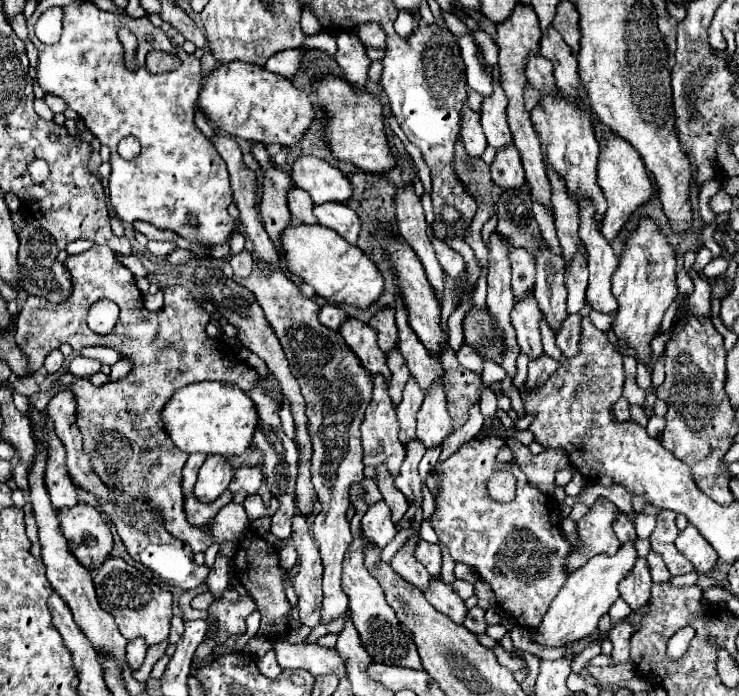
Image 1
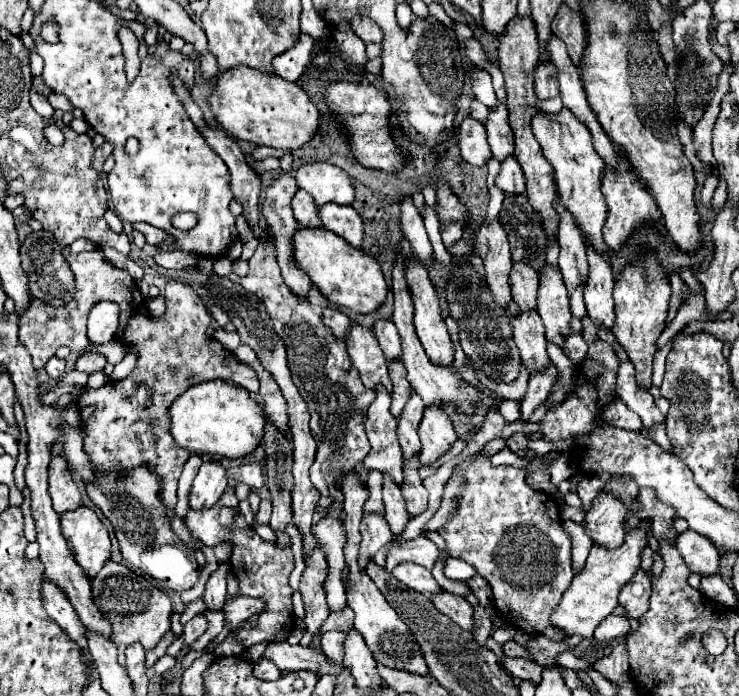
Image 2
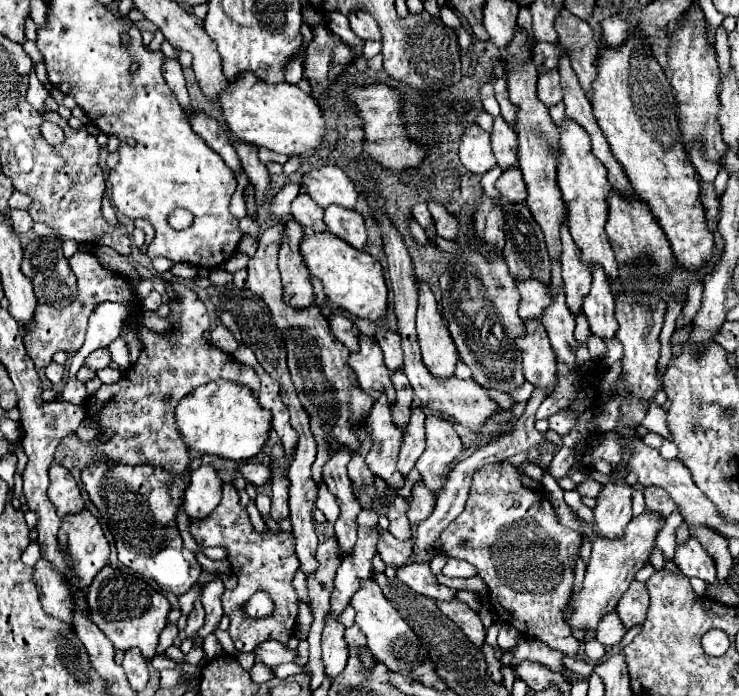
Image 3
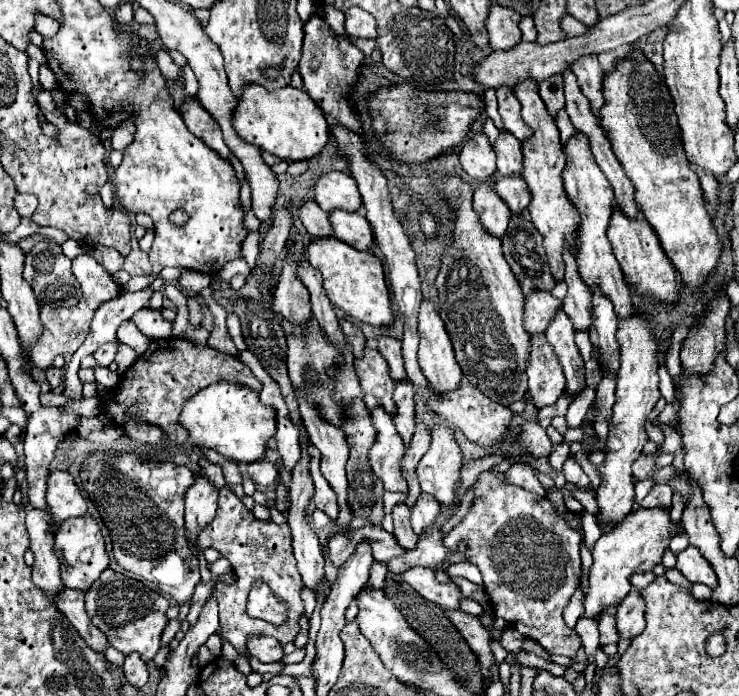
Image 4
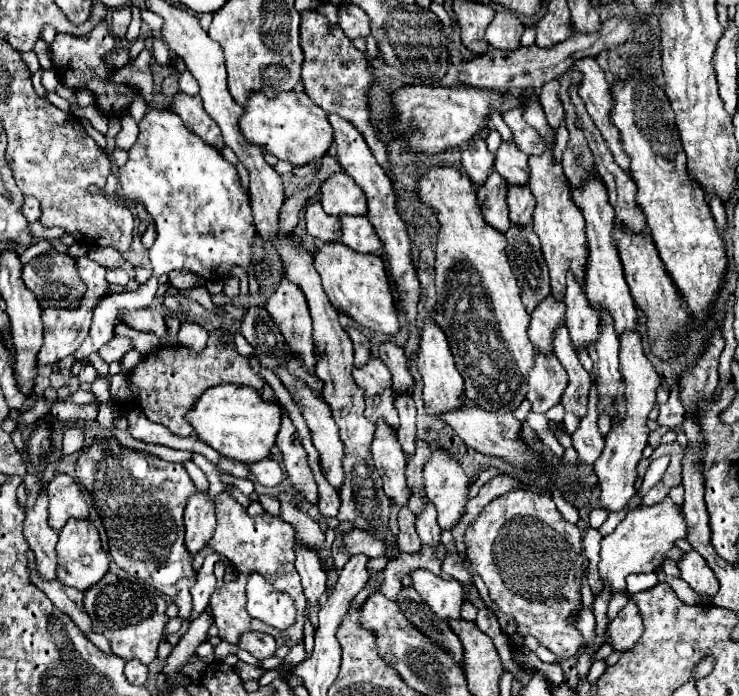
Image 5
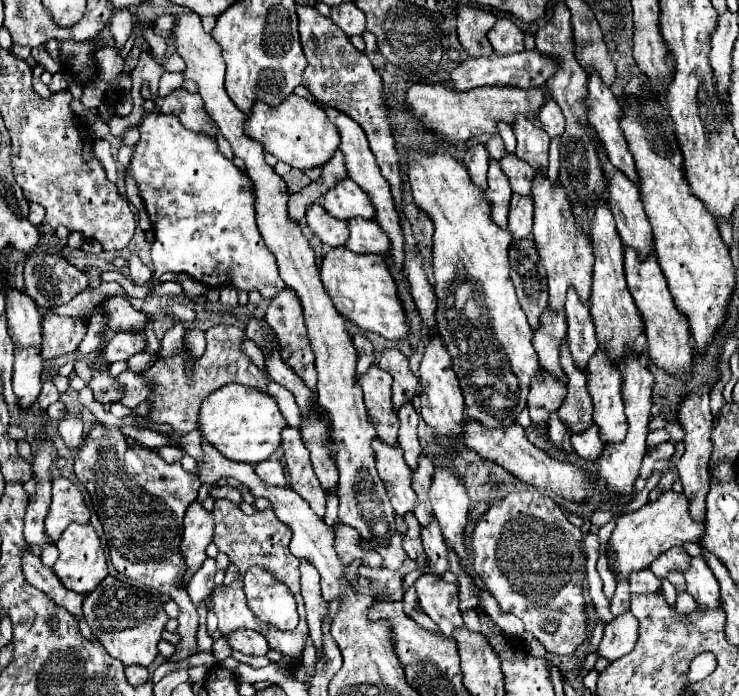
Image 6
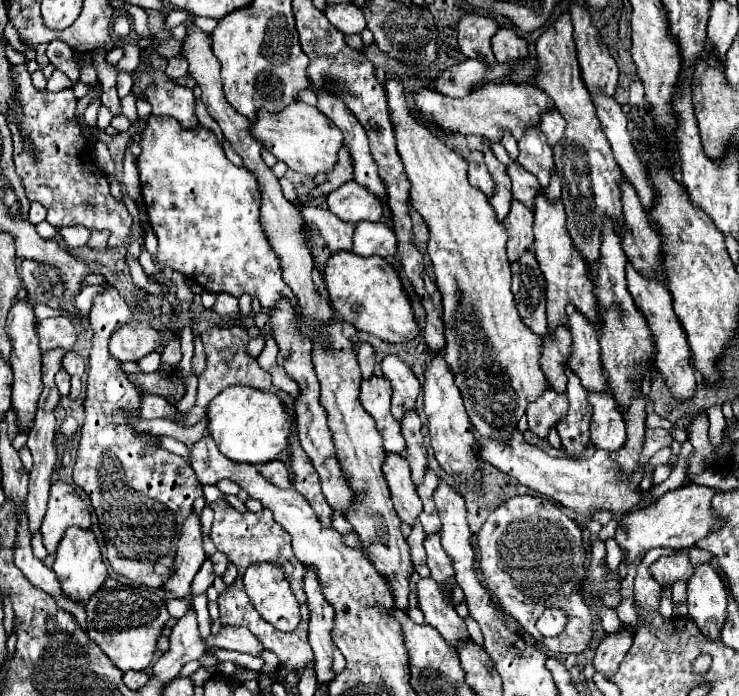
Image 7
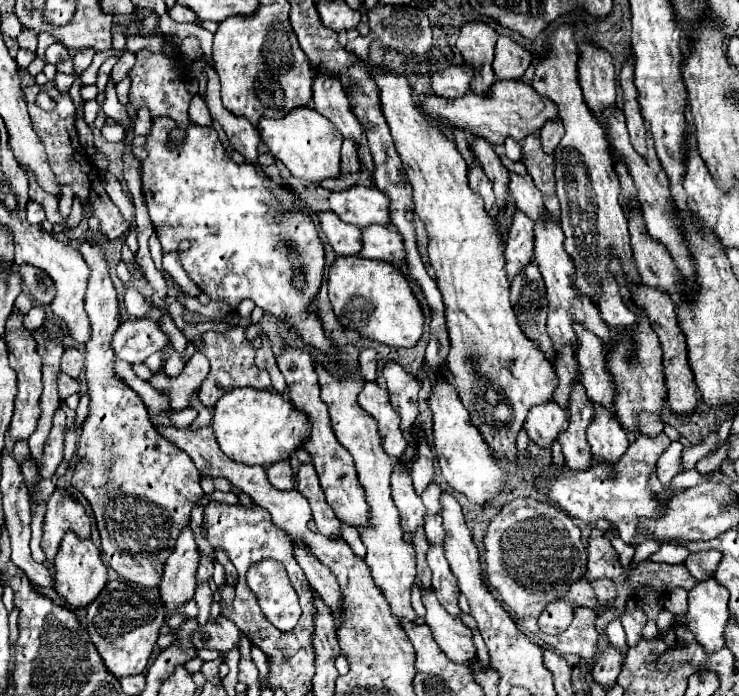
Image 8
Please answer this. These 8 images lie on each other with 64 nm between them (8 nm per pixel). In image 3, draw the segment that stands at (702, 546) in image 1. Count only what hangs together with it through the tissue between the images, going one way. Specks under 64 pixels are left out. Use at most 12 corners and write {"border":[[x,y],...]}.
{"border":[[700,540],[678,544],[674,562],[688,578],[716,580],[716,564]]}

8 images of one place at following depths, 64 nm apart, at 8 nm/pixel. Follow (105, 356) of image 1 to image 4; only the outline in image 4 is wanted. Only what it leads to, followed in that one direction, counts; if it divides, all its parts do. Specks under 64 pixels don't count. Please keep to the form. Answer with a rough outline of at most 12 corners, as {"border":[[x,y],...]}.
{"border":[[122,342],[116,352],[118,374],[122,376],[138,356]]}

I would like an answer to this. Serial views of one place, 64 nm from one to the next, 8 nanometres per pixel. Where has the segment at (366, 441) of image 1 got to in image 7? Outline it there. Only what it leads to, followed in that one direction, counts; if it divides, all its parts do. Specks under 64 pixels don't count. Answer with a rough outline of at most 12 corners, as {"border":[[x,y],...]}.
{"border":[[386,452],[384,478],[394,510],[414,524],[422,502],[402,454]]}

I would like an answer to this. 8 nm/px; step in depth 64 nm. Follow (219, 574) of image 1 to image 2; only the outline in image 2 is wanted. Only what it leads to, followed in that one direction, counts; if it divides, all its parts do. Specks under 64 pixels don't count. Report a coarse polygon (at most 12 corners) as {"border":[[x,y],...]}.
{"border":[[220,564],[202,594],[208,610],[226,600],[228,564]]}

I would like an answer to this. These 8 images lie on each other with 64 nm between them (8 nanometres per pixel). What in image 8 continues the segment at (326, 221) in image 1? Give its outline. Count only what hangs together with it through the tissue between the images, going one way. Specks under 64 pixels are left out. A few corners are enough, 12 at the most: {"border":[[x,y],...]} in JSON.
{"border":[[378,224],[362,228],[358,256],[404,260],[402,236]]}

